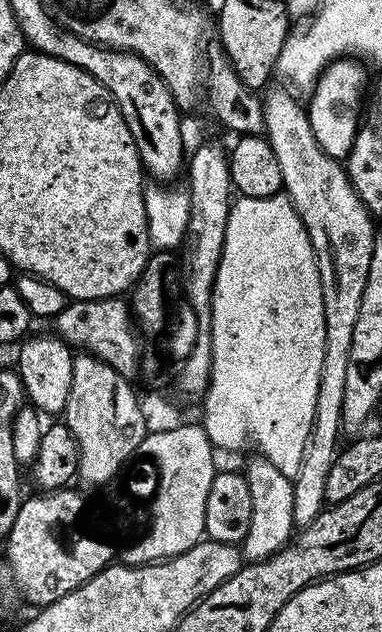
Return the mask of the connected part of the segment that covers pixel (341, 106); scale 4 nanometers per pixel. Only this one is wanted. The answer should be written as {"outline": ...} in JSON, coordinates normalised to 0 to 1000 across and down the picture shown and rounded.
{"outline":[[[882,93],[869,97],[851,106],[832,127],[827,127],[827,133],[814,142],[814,147],[819,146],[817,155],[809,157],[806,163],[801,161],[801,174],[822,220],[830,222],[832,233],[864,248],[901,252],[908,250],[911,241],[921,237],[921,228],[932,218],[932,207],[940,204],[948,190],[948,168],[958,160],[950,106],[955,108],[932,93]]]}

